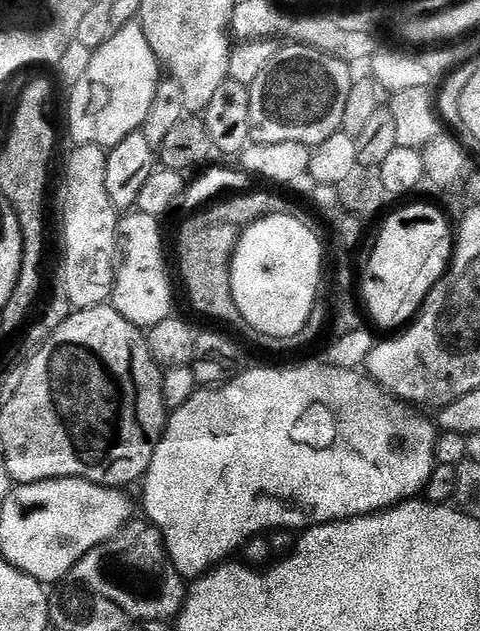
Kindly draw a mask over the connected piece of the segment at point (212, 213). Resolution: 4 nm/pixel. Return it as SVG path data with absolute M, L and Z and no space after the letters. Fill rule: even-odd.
M257 188L250 193L234 193L187 217L189 219L182 224L181 235L177 238L177 262L181 265L181 278L185 281L189 302L199 313L218 318L221 322L230 322L233 326L242 325L243 319L231 292L229 265L233 262L241 231L252 222L272 214L298 216L299 210L287 199Z

